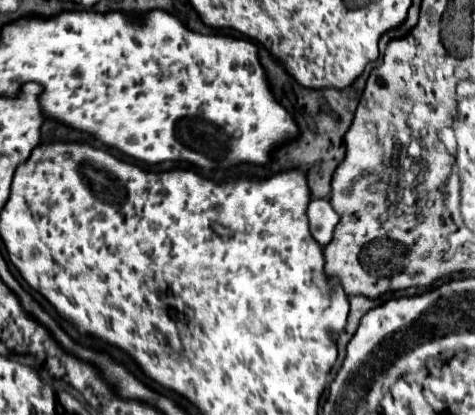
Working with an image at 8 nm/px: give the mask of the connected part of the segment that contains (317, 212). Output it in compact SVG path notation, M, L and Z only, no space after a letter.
M312 199L308 205L308 219L310 219L310 233L320 243L326 245L339 221L339 215L332 209L326 199Z

